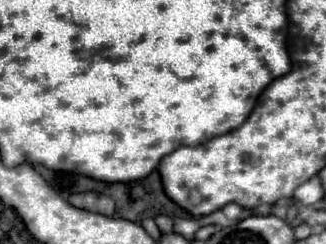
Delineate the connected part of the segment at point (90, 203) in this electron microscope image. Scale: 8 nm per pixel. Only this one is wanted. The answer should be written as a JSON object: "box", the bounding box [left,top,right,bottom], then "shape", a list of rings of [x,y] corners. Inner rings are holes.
{"box":[69,191,115,215],"shape":[[[95,191],[75,193],[75,195],[69,197],[69,203],[73,207],[79,207],[79,209],[85,209],[85,211],[91,211],[91,213],[101,213],[101,215],[113,215],[113,211],[115,211],[113,199],[107,197],[107,195],[95,193]]]}

